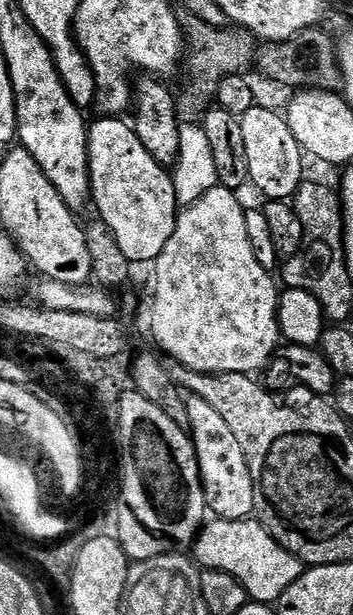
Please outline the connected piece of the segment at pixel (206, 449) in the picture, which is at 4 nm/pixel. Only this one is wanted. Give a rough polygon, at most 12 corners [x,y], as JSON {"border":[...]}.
{"border":[[186,400],[208,512],[256,514],[253,473],[221,413]]}

